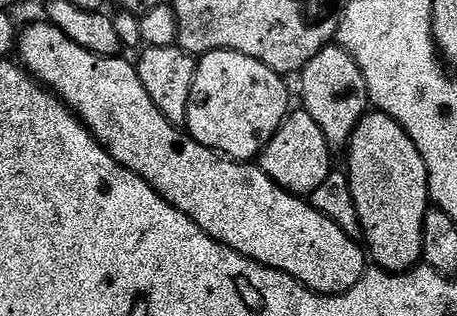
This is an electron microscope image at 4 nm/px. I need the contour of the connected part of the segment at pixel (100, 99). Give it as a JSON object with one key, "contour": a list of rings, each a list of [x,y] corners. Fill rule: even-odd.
{"contour":[[[45,21],[34,23],[31,27],[23,26],[21,28],[16,44],[16,55],[20,60],[21,66],[25,68],[25,70],[29,71],[43,87],[52,89],[54,94],[82,120],[82,124],[90,130],[94,139],[114,158],[115,161],[120,165],[124,165],[124,169],[136,173],[153,189],[154,192],[156,192],[156,194],[167,199],[176,209],[180,209],[180,213],[184,213],[189,217],[201,231],[208,233],[208,237],[212,237],[217,243],[224,244],[228,249],[232,249],[236,253],[240,253],[244,257],[248,257],[260,265],[271,267],[277,271],[283,271],[285,275],[291,275],[297,283],[304,284],[308,290],[317,291],[320,295],[343,295],[345,291],[356,286],[358,282],[362,280],[363,275],[366,274],[368,270],[367,252],[363,250],[355,240],[350,239],[348,233],[344,233],[344,229],[340,229],[335,223],[328,221],[328,217],[316,213],[316,209],[311,207],[305,198],[292,195],[282,187],[274,186],[274,182],[263,173],[261,166],[251,165],[246,161],[238,162],[233,159],[225,158],[219,155],[218,152],[212,151],[204,145],[200,145],[185,130],[172,126],[164,117],[164,113],[160,113],[160,109],[156,109],[155,103],[152,102],[152,97],[148,97],[148,93],[144,89],[144,85],[141,83],[140,77],[138,76],[137,66],[135,66],[131,60],[129,63],[129,61],[126,60],[126,57],[111,57],[109,55],[88,53],[88,49],[80,49],[80,45],[76,45],[76,41],[64,37],[64,33],[60,29],[56,29],[50,23]]]}

